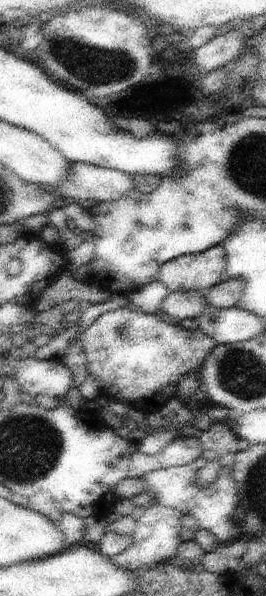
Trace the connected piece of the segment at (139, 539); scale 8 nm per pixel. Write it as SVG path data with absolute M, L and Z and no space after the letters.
M157 503L146 508L143 516L137 521L137 530L132 534L133 544L125 552L112 557L113 564L137 571L141 566L151 566L157 562L174 560L177 548L181 544L179 532L182 528L183 515L175 508Z

